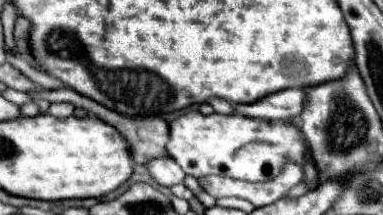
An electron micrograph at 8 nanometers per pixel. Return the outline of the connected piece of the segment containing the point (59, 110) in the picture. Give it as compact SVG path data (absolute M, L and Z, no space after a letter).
M52 103L52 105L50 105L50 109L48 109L48 113L50 113L50 115L60 117L60 119L70 117L70 115L72 115L72 111L74 111L74 107L72 107L70 103Z

